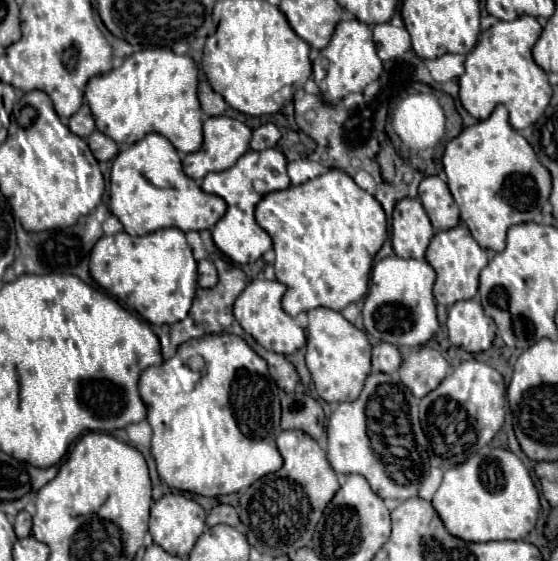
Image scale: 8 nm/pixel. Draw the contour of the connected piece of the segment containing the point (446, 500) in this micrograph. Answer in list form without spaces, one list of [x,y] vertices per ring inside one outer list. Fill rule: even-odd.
[[[484,447],[466,463],[452,469],[454,471],[450,471],[450,475],[444,473],[442,485],[438,487],[438,493],[432,499],[432,507],[440,515],[450,535],[468,543],[504,539],[518,541],[528,537],[528,533],[536,525],[540,501],[528,469],[512,451]],[[470,479],[478,479],[484,489]]]

